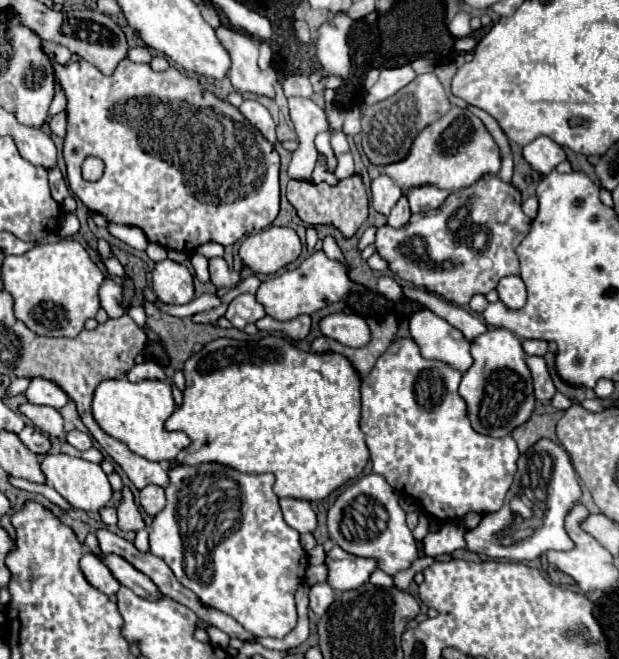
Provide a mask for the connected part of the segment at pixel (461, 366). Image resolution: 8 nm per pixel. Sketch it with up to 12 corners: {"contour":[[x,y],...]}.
{"contour":[[430,310],[410,318],[428,360],[462,374],[474,362],[464,334]]}

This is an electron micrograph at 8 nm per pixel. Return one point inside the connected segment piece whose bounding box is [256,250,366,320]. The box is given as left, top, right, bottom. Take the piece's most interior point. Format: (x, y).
(318, 281)

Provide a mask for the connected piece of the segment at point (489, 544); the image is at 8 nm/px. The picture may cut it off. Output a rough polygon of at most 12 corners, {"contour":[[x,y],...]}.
{"contour":[[542,438],[520,456],[504,506],[468,550],[514,562],[574,542],[582,490],[568,452]]}

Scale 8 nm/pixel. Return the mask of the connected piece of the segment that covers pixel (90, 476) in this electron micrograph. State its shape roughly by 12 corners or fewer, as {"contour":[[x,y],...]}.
{"contour":[[46,454],[46,484],[74,508],[96,512],[112,498],[100,464]]}

